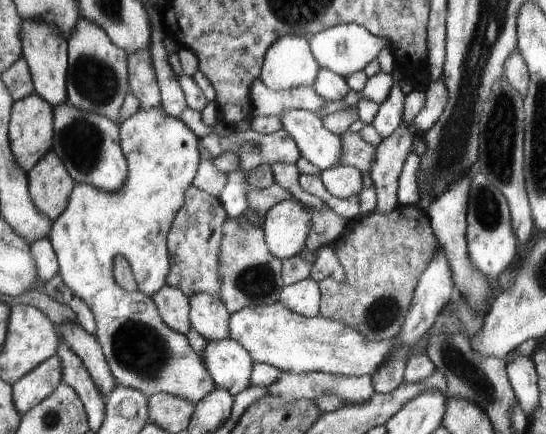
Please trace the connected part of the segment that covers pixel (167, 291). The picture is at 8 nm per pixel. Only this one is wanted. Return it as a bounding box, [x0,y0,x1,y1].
[151,285,191,335]

